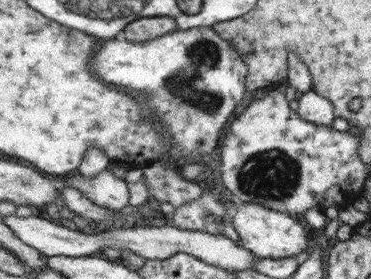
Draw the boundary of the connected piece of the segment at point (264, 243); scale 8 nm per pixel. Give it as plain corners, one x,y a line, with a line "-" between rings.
242,202
236,207
233,219
235,230
238,232
242,246
249,249
256,258
282,259
298,255
306,249
306,231
296,219
286,213
278,213
273,209
255,204

